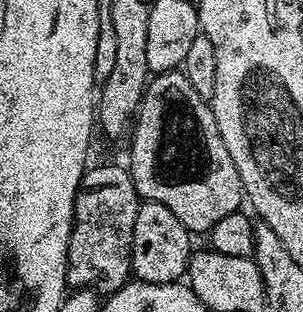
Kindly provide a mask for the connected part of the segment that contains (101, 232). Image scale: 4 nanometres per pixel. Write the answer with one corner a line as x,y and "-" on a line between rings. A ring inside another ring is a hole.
104,164
85,171
76,192
68,247
68,282
73,289
91,288
100,294
111,294
129,283
134,218
138,218
141,203
127,167

